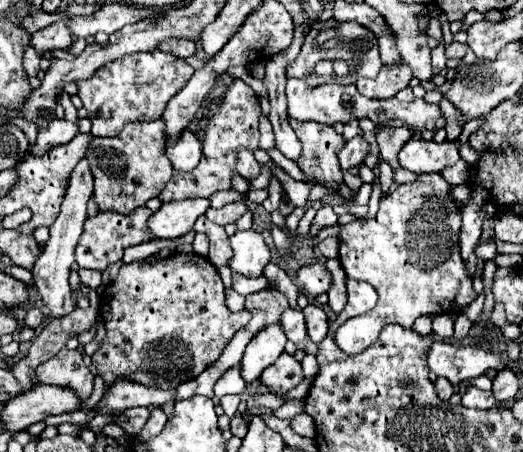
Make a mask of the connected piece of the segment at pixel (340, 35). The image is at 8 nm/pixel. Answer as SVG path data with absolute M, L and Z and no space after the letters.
M327 20L327 22L317 22L311 26L307 32L299 56L287 64L285 76L287 78L305 78L315 74L315 64L319 60L345 60L345 62L355 62L359 68L355 68L357 76L363 78L373 78L377 76L381 68L381 58L379 58L379 46L371 30L359 26L357 22L337 22L337 20Z

